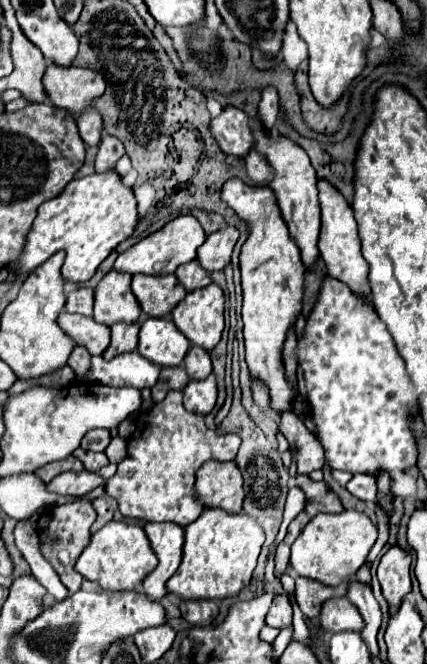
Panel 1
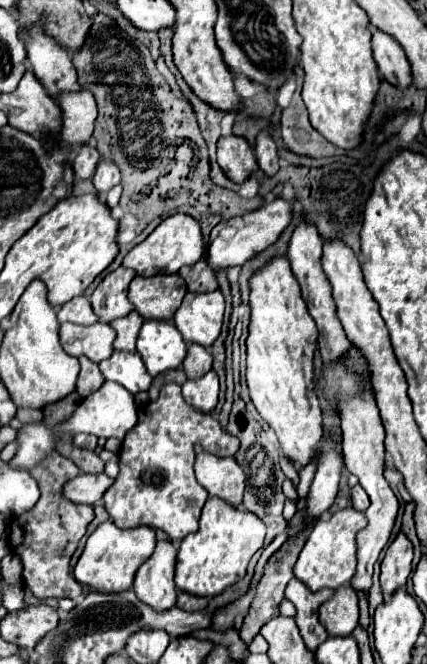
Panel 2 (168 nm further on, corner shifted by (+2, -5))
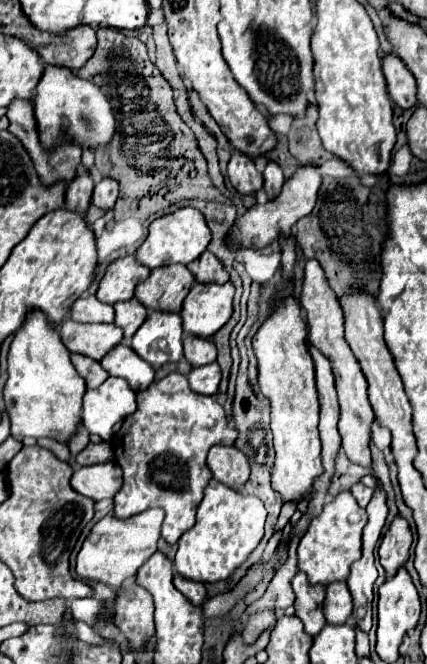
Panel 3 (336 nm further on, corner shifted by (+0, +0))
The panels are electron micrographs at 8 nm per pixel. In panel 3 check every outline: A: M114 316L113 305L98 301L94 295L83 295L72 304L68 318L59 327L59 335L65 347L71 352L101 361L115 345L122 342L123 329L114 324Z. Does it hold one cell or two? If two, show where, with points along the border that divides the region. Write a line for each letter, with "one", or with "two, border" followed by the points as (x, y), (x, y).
A: two, border (68, 317), (80, 322), (113, 322)

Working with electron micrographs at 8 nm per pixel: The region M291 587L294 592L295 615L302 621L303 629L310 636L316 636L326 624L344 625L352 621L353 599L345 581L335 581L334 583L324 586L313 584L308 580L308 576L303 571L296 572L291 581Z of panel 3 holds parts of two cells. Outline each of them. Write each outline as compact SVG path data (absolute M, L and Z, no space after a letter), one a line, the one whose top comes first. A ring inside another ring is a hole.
M299 570L291 581L291 587L296 617L302 621L308 635L316 636L327 624L323 615L325 586L311 583L306 573Z
M345 581L325 586L323 615L330 625L344 625L352 621L353 599Z

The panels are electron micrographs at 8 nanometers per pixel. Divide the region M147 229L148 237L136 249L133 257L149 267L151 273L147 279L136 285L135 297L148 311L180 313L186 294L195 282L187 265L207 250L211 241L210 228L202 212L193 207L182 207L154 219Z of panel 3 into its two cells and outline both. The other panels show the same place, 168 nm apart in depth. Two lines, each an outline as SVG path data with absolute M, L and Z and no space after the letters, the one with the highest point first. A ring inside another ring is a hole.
M182 207L182 209L158 217L150 223L147 229L148 237L136 249L133 257L150 270L171 264L187 266L207 250L209 241L211 241L211 231L204 214L193 207Z
M163 265L151 269L148 278L136 285L135 297L148 311L180 313L194 282L187 266Z

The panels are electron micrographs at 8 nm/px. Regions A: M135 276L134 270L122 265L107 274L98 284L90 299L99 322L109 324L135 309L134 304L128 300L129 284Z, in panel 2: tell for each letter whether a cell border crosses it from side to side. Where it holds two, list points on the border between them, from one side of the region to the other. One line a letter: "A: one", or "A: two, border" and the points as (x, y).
A: one

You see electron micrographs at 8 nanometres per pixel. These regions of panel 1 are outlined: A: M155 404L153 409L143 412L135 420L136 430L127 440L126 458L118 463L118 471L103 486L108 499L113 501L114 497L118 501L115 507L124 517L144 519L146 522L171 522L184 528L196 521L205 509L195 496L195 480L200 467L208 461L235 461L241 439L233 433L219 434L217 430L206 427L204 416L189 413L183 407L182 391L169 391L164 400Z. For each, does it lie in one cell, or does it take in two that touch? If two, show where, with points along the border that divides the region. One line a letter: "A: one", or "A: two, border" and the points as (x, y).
A: one

